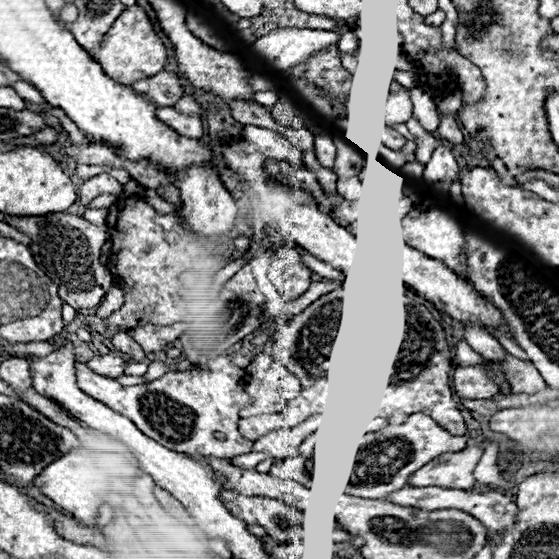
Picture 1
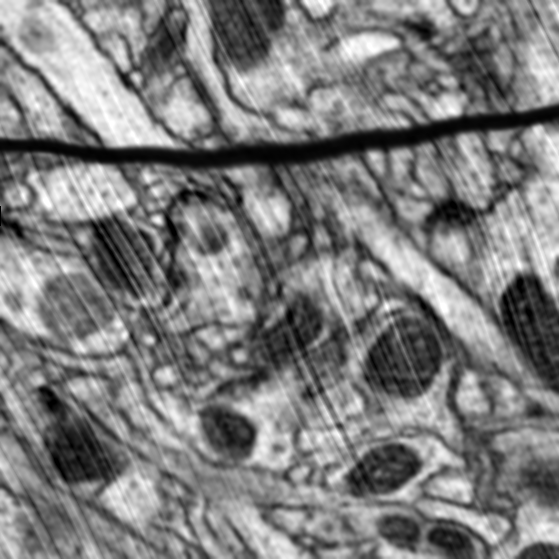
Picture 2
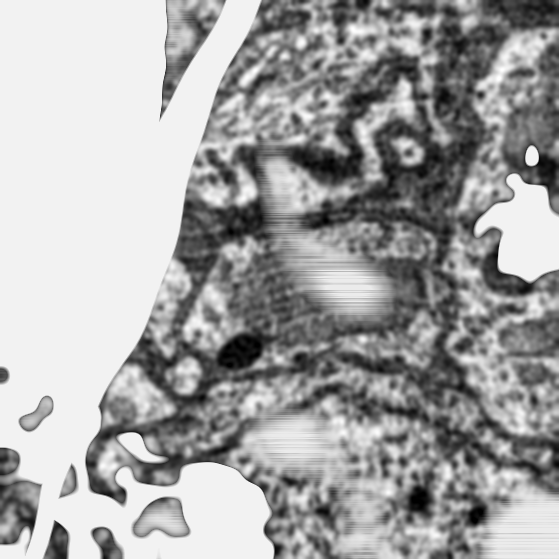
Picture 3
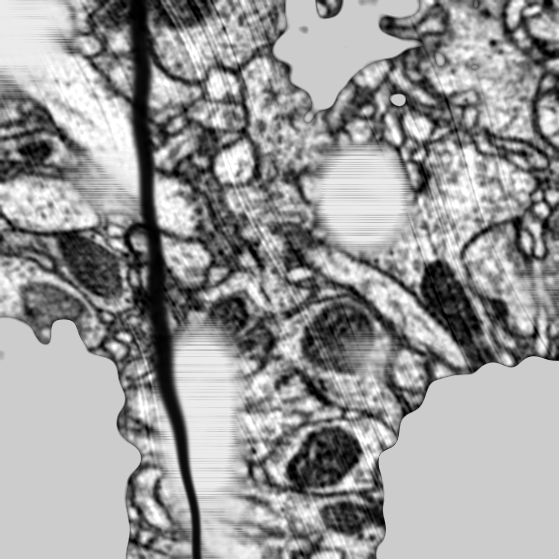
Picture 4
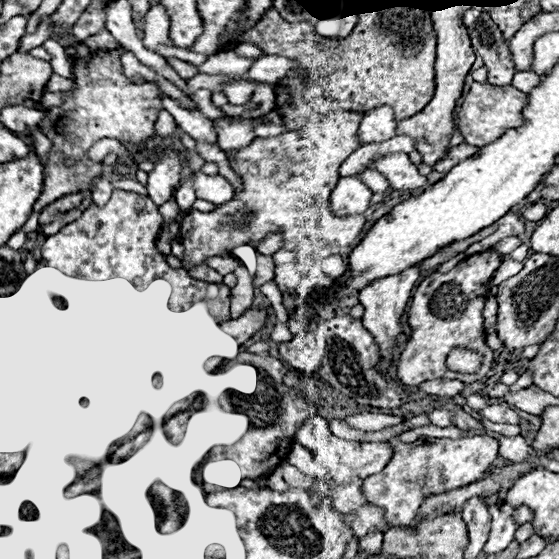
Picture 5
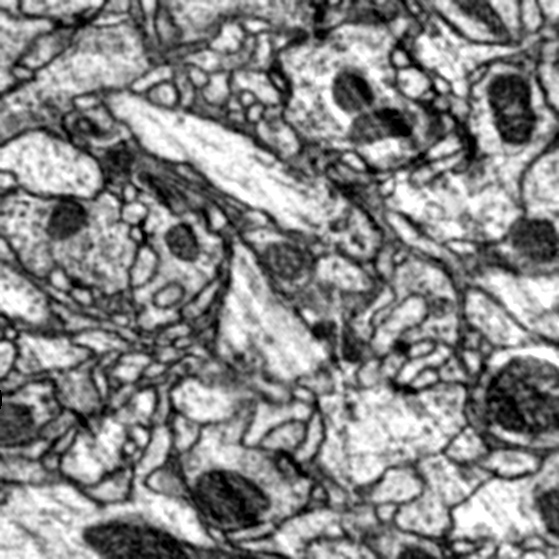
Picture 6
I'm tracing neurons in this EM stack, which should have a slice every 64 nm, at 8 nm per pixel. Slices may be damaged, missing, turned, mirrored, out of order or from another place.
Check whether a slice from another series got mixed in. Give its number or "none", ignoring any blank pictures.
3

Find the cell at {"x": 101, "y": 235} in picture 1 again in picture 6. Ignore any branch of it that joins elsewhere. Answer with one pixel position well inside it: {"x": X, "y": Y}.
{"x": 86, "y": 238}

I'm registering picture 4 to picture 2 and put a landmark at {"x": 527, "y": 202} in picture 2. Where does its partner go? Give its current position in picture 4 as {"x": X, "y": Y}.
{"x": 433, "y": 204}

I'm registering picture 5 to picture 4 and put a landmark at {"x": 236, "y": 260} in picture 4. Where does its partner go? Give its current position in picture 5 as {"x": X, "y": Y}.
{"x": 337, "y": 302}

